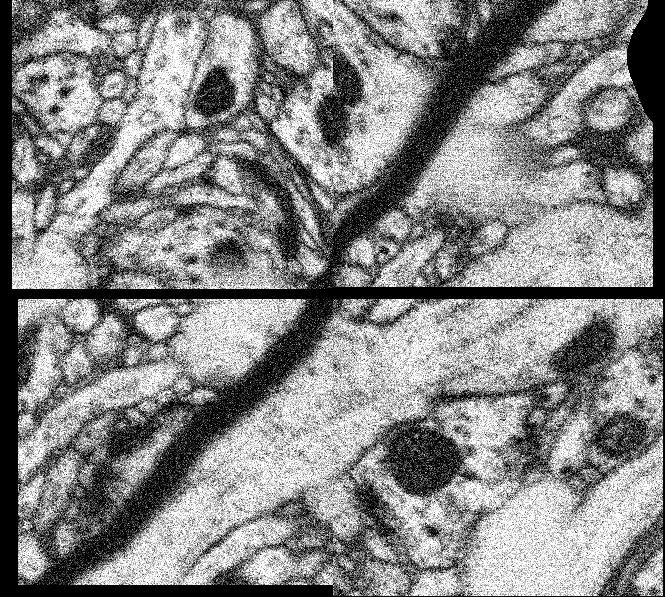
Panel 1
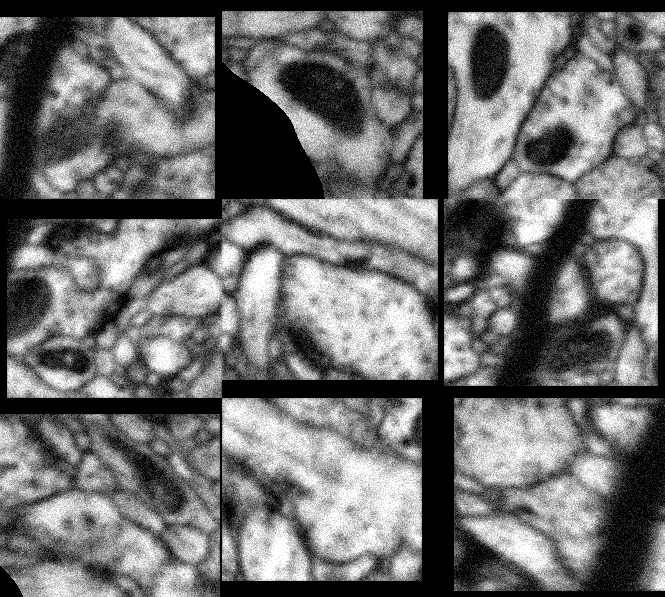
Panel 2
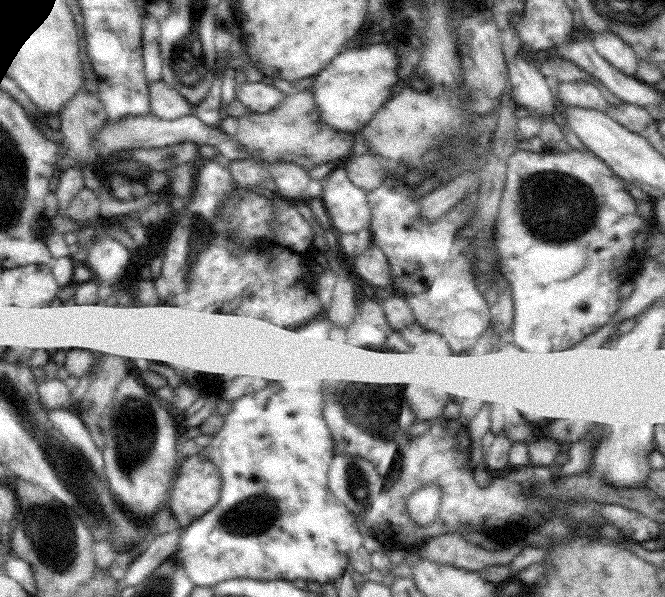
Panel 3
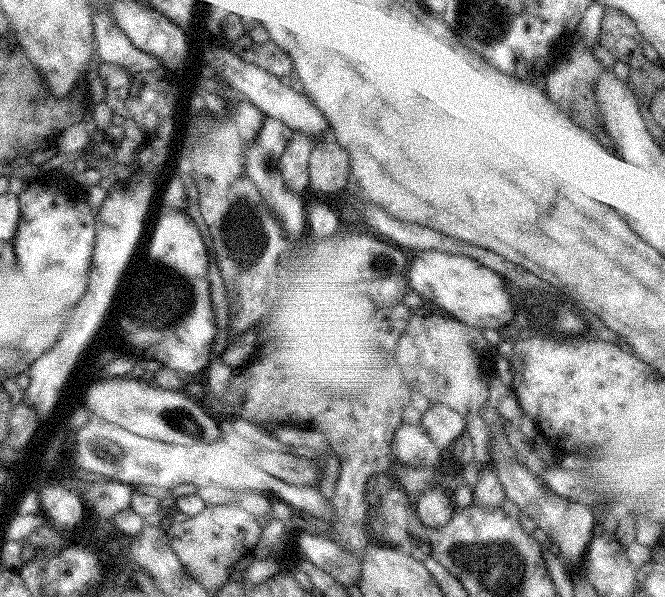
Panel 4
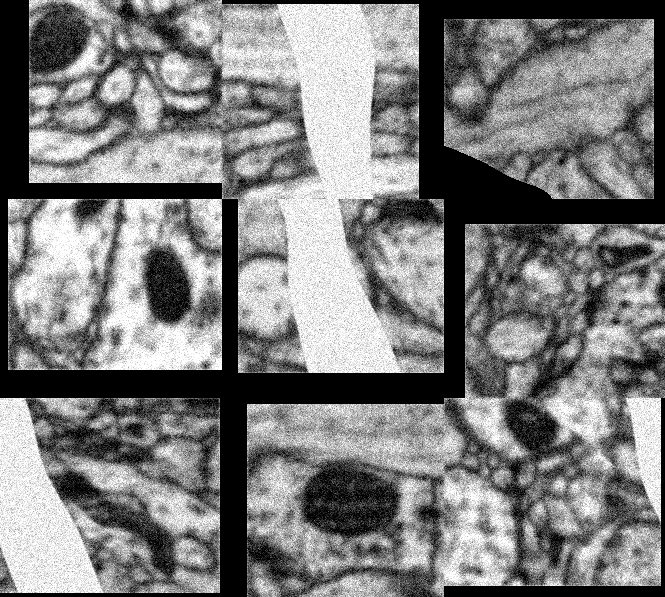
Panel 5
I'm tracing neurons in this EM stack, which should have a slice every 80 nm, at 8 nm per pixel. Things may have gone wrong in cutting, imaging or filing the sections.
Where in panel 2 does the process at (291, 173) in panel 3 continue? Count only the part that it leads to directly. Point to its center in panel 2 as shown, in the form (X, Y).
(604, 478)

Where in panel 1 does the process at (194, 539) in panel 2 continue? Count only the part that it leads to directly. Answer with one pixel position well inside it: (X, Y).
(81, 313)

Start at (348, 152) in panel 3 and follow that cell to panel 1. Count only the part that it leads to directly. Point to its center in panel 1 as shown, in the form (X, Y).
(226, 345)

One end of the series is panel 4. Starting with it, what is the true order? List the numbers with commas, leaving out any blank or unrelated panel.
4, 1, 5, 2, 3

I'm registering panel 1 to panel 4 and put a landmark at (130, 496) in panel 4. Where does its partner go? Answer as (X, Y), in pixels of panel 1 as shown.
(130, 29)

